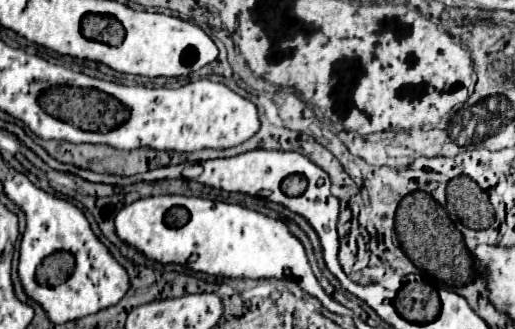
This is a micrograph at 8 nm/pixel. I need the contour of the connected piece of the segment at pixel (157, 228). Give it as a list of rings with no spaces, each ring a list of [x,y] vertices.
[[[185,195],[145,197],[125,205],[117,213],[115,231],[123,243],[161,265],[185,265],[191,261],[193,271],[217,277],[249,279],[283,279],[287,273],[291,273],[301,289],[317,297],[329,311],[347,311],[341,303],[323,291],[311,271],[303,245],[289,233],[287,225],[279,219],[265,217],[241,205]]]

